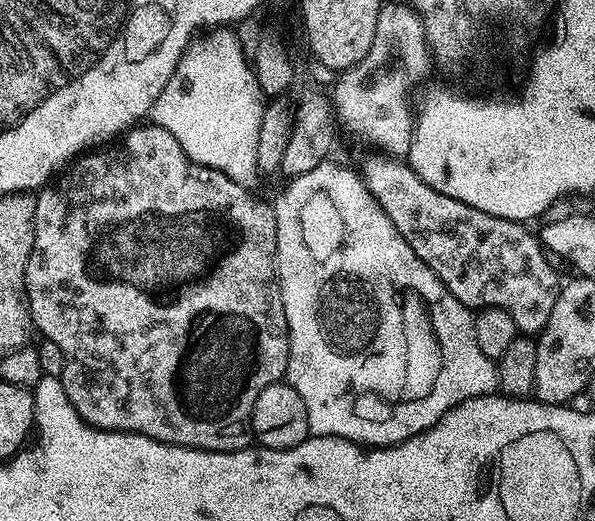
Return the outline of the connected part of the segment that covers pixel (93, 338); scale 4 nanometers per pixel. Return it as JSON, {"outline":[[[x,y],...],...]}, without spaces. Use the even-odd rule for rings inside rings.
{"outline":[[[147,122],[142,126],[136,126],[126,133],[119,143],[111,146],[116,146],[116,148],[111,148],[108,152],[91,150],[86,154],[80,155],[62,173],[62,175],[64,174],[63,177],[60,175],[58,178],[52,179],[46,186],[38,189],[35,196],[37,214],[35,215],[33,250],[29,254],[29,266],[25,266],[27,305],[31,311],[32,325],[37,329],[37,332],[40,332],[38,335],[42,339],[52,340],[53,342],[57,342],[57,346],[61,346],[61,354],[65,354],[65,370],[61,377],[63,389],[73,406],[73,410],[77,410],[77,414],[81,414],[83,421],[91,425],[91,427],[104,428],[107,432],[136,432],[142,436],[160,440],[166,444],[176,444],[177,446],[185,446],[186,448],[200,448],[206,452],[236,452],[242,448],[250,448],[253,444],[253,437],[249,425],[251,423],[251,415],[253,414],[253,406],[257,402],[257,394],[261,394],[261,390],[265,390],[265,386],[273,386],[280,383],[286,377],[287,363],[289,362],[289,334],[287,333],[287,323],[285,322],[285,306],[281,302],[281,294],[279,293],[277,265],[275,262],[277,222],[275,221],[274,207],[268,201],[266,204],[265,201],[258,200],[253,193],[247,192],[251,190],[248,190],[242,184],[233,182],[224,172],[218,172],[209,166],[193,162],[187,157],[185,150],[181,150],[177,138],[173,138],[173,134],[169,134],[169,130],[165,130],[160,124]]]}

